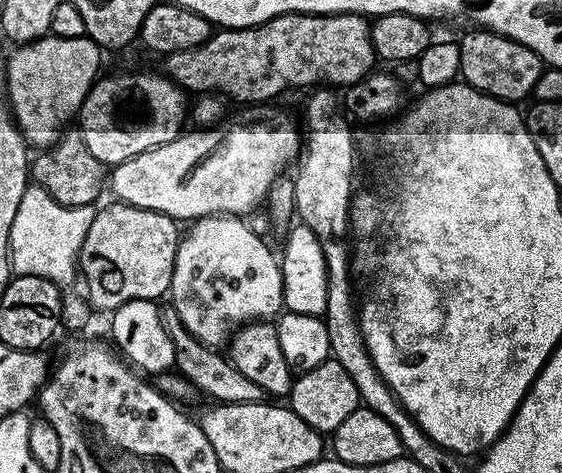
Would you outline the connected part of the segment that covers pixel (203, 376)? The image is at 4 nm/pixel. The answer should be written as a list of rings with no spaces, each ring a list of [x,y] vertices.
[[[170,304],[164,305],[161,313],[165,324],[165,332],[169,332],[169,340],[173,340],[174,369],[182,378],[189,380],[200,395],[208,394],[211,397],[208,399],[214,400],[219,404],[264,401],[265,391],[257,384],[253,384],[253,380],[249,380],[249,376],[245,376],[237,369],[226,353],[206,346],[204,342],[193,337],[185,328],[185,324],[181,324],[177,312]]]

